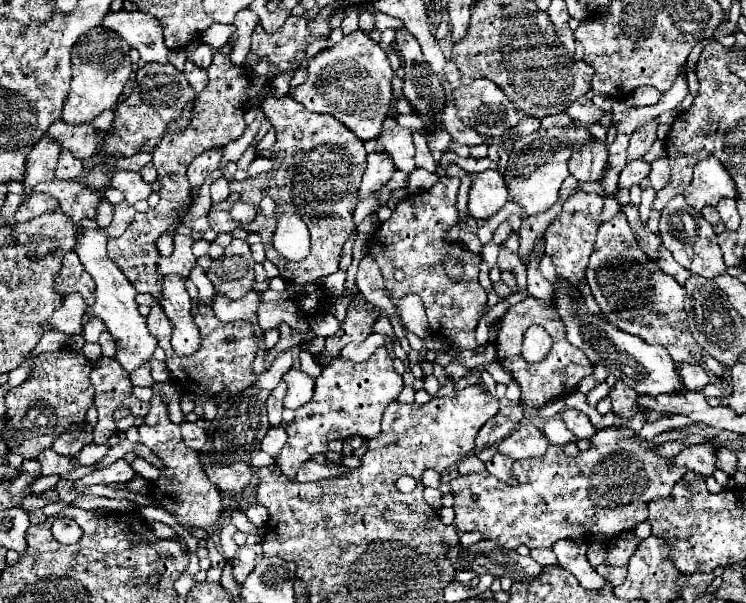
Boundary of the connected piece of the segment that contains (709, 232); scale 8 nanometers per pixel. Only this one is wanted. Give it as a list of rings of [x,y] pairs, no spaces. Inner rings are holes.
[[[675,196],[663,210],[659,220],[659,234],[663,240],[663,246],[669,248],[673,258],[687,268],[693,274],[699,274],[703,278],[715,278],[719,274],[727,272],[727,266],[723,262],[721,248],[717,246],[717,236],[713,232],[713,226],[701,216],[701,212],[693,210],[683,196]]]

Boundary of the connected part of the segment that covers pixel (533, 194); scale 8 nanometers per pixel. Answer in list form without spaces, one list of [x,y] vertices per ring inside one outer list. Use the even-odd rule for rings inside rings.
[[[573,122],[563,128],[561,126],[551,126],[549,130],[539,128],[537,132],[519,138],[511,148],[511,162],[515,164],[515,168],[511,172],[503,172],[511,198],[519,202],[529,216],[547,212],[557,202],[559,186],[569,176],[567,168],[569,158],[589,142],[593,142],[591,132],[587,128],[575,126]]]

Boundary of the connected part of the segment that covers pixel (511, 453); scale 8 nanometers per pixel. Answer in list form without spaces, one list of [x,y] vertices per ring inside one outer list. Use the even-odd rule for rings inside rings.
[[[527,424],[527,426],[521,426],[519,430],[515,430],[511,436],[507,436],[497,446],[497,452],[511,460],[525,460],[525,458],[539,456],[541,452],[547,450],[547,446],[549,446],[549,442],[543,436],[543,432],[539,428]]]

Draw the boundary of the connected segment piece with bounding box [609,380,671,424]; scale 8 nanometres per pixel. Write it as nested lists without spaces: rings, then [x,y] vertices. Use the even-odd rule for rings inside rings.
[[[617,380],[611,386],[609,398],[611,398],[611,404],[613,404],[611,412],[615,416],[619,416],[619,418],[633,418],[635,414],[645,414],[647,416],[647,424],[657,422],[661,418],[671,418],[671,414],[663,414],[663,412],[655,412],[655,410],[639,406],[637,398],[641,398],[641,394],[635,392],[633,388],[629,388],[623,380]]]

